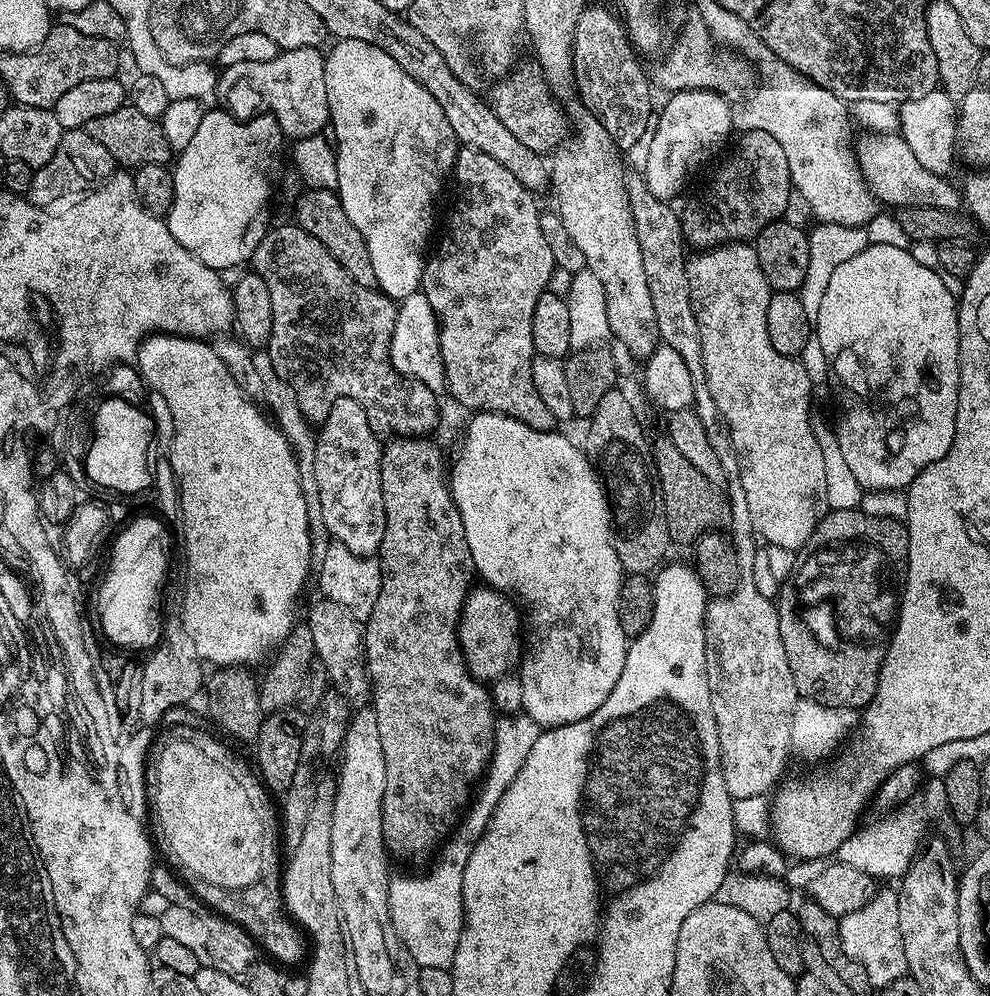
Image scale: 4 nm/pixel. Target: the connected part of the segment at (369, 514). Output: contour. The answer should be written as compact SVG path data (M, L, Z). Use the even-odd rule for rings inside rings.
M338 398L330 406L330 414L319 425L316 438L317 453L314 459L315 477L318 482L318 502L322 508L322 522L329 537L345 549L345 553L361 558L372 558L380 551L380 543L386 534L386 518L382 502L382 478L380 477L381 441L366 418L366 410L350 398Z

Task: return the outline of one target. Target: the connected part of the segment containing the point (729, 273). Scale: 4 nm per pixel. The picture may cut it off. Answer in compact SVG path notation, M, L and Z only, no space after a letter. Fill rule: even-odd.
M729 242L701 251L687 261L687 270L692 308L701 335L705 382L733 439L752 527L763 543L765 540L765 545L799 550L830 510L825 459L812 429L812 380L799 359L778 354L770 346L766 306L770 306L773 290L766 282L766 274L762 274L758 254L751 243Z

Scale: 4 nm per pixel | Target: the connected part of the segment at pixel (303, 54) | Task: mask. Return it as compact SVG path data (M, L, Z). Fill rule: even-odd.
M290 48L281 50L274 58L270 58L270 62L238 62L238 66L230 66L223 69L219 73L216 81L216 95L222 101L223 107L236 120L251 120L252 117L261 114L272 116L280 127L280 131L284 133L285 137L291 138L293 141L301 140L307 136L319 136L329 127L330 121L328 119L328 99L326 98L326 74L324 73L324 56L320 48Z

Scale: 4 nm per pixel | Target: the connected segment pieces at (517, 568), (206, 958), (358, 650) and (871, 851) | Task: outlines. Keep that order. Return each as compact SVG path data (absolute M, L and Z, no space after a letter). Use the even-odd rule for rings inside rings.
M476 412L473 420L464 428L464 437L460 440L460 449L456 452L456 461L450 464L450 487L458 514L462 514L462 526L466 530L466 546L470 546L470 558L475 575L480 576L485 585L503 592L505 596L518 602L526 617L526 647L518 665L520 672L520 704L523 715L534 718L541 729L566 726L582 718L590 718L614 690L618 678L622 678L622 666L626 666L629 637L624 635L622 622L618 622L618 594L625 578L624 567L618 562L618 554L612 545L614 525L610 501L600 483L596 469L579 447L576 448L560 433L560 430L543 432L534 430L514 418L500 412Z
M168 905L166 914L159 916L162 936L175 938L183 943L197 956L198 962L205 968L222 970L222 974L230 974L241 978L247 977L253 964L257 963L258 945L244 928L231 924L223 916L217 916L211 910L186 910L185 907Z
M317 599L318 602L308 612L306 623L310 634L314 634L314 646L316 647L316 659L322 662L322 666L328 672L328 679L331 687L339 692L345 700L355 702L369 695L370 681L368 678L368 669L364 663L364 633L362 631L361 621L354 618L354 614L350 614L350 610L346 610L346 606L338 606L338 602Z
M912 798L895 810L889 811L885 816L888 817L870 825L865 832L857 830L850 838L846 838L846 842L838 846L834 854L835 859L846 866L854 866L854 870L862 870L873 878L903 877L922 847L922 841L925 839L924 831L928 828L928 819L931 818L932 812L926 805L919 804L916 798Z

